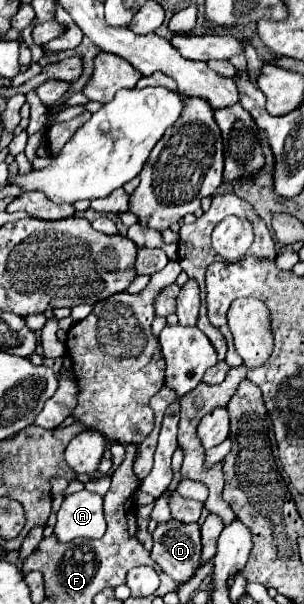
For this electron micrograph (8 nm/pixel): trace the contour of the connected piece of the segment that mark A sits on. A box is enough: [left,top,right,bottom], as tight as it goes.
[55,489,105,543]

